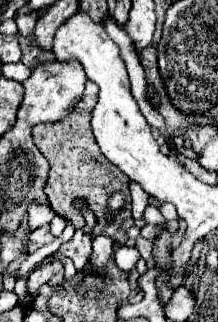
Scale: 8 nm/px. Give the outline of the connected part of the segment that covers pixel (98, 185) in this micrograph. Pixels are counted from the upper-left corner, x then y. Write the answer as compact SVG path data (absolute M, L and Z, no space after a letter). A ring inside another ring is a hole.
M88 81L88 83L86 83L86 91L84 91L82 99L78 101L78 105L72 109L72 113L70 113L66 119L60 119L60 121L56 121L56 123L40 123L40 125L36 125L36 129L32 131L32 137L34 137L36 147L42 151L42 155L44 155L44 157L48 159L48 163L50 163L50 177L48 177L48 183L46 183L46 195L48 195L48 199L50 199L50 207L52 207L60 217L68 219L76 229L80 229L80 227L84 225L84 209L86 209L86 211L94 211L94 213L98 215L98 225L92 229L92 237L96 237L96 235L100 235L100 233L106 233L108 237L112 237L114 241L118 241L118 243L124 245L126 239L128 239L128 235L122 231L122 223L124 223L124 219L132 217L130 205L126 205L126 207L120 211L118 217L108 219L108 217L106 217L106 211L108 211L108 209L106 209L106 203L108 203L108 197L114 195L114 193L122 193L124 199L130 201L128 177L124 177L124 173L120 173L120 169L116 169L116 167L100 153L100 147L96 145L94 133L90 131L90 113L92 113L94 105L96 105L96 99L98 99L98 89L96 89L96 85L94 85L92 81ZM78 199L86 201L86 207L84 207L84 209L78 209L78 207L76 207L76 201L78 201Z

